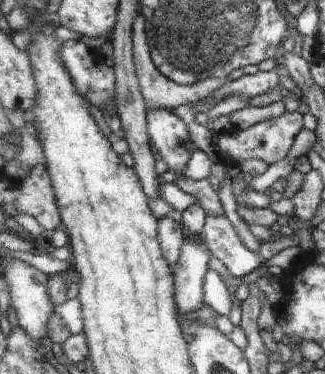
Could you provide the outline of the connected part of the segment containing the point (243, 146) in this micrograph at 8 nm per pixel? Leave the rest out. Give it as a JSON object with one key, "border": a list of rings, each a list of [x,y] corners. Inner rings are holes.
{"border":[[[285,111],[276,118],[265,120],[246,129],[233,128],[220,132],[218,148],[222,158],[225,158],[225,165],[239,165],[250,158],[258,158],[268,165],[274,165],[292,152],[296,136],[302,132],[302,128],[304,128],[302,114],[297,111]]]}

